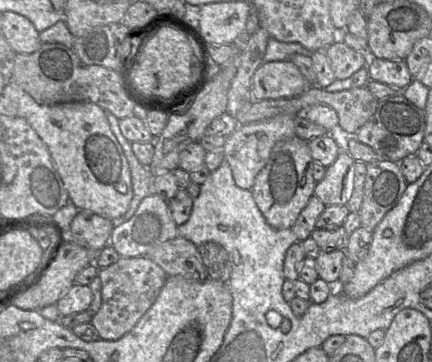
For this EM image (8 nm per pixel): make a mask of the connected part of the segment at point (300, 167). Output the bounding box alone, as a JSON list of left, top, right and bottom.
[251,137,314,229]

